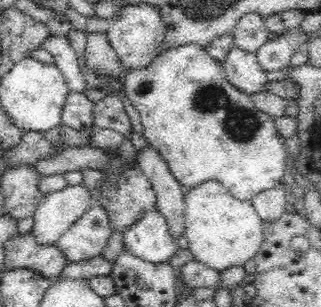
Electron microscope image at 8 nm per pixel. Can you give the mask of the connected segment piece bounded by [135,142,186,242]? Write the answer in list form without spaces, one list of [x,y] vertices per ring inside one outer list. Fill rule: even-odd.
[[[150,142],[148,146],[137,151],[135,165],[140,167],[150,179],[154,191],[156,191],[156,207],[164,215],[164,220],[170,227],[170,233],[172,233],[174,241],[177,242],[186,222],[182,185],[172,175],[166,159]]]

